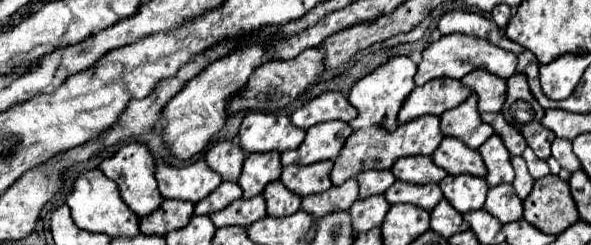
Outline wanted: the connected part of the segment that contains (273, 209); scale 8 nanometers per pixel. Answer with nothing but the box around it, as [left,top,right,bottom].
[263,181,301,217]

